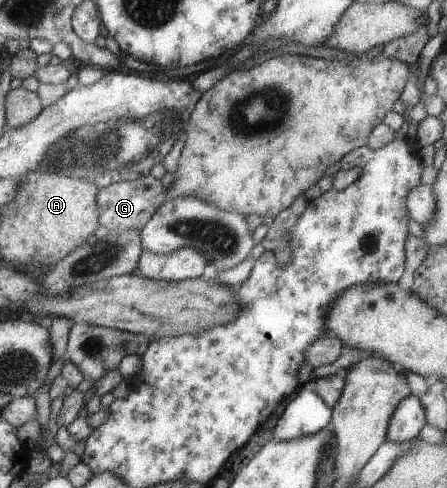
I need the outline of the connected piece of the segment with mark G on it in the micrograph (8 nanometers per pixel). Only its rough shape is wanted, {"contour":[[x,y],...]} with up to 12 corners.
{"contour":[[152,175],[97,194],[99,224],[138,231],[167,201]]}

